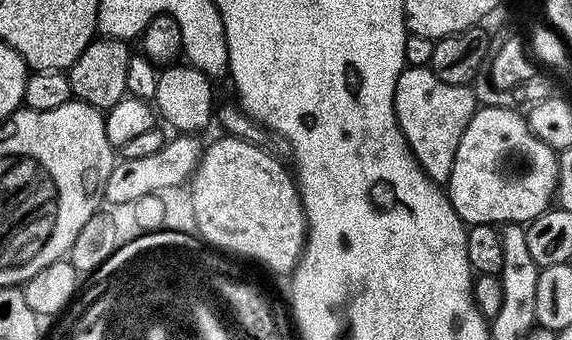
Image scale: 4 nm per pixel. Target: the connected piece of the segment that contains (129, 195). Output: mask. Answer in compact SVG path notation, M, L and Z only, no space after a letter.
M176 133L165 141L158 153L150 153L147 157L121 158L113 162L110 177L104 183L103 198L112 203L131 205L138 201L138 197L160 195L171 187L182 186L183 183L185 186L196 172L200 157L204 154L205 144L196 139L199 138L192 133Z

